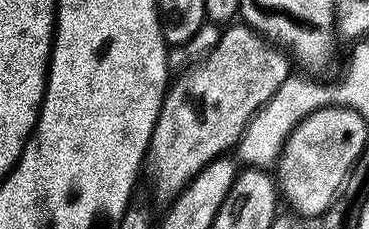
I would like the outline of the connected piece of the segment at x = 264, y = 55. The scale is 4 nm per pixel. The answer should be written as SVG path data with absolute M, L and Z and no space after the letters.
M248 25L237 26L226 26L220 32L217 47L211 49L204 58L198 58L192 65L185 67L170 82L169 90L165 92L165 100L155 121L147 152L147 171L157 178L157 191L161 195L172 196L180 192L210 161L232 152L240 141L241 134L245 132L245 126L252 121L253 114L291 74L290 56L282 48L270 43L260 31L255 31Z

